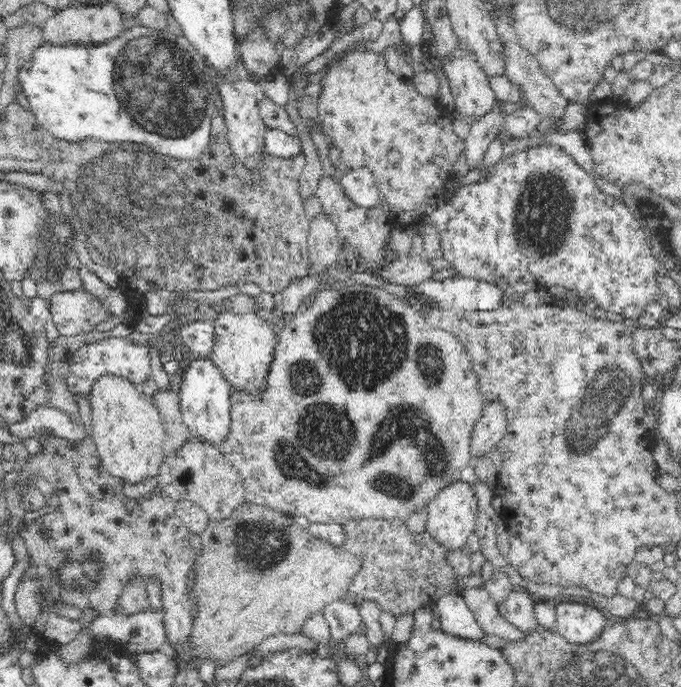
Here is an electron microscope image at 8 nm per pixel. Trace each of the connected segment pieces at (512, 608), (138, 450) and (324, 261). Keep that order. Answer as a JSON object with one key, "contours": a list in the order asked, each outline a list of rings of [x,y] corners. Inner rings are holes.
{"contours":[[[[523,588],[514,589],[508,601],[499,606],[499,613],[520,632],[539,631],[535,613],[536,599]]],[[[103,376],[96,382],[91,393],[92,438],[96,444],[96,456],[106,472],[122,484],[142,484],[160,474],[160,468],[166,464],[164,456],[165,431],[161,414],[151,399],[140,388],[134,387],[118,376]]],[[[323,213],[311,220],[306,243],[309,262],[306,276],[328,272],[339,257],[342,240],[332,221]]]]}

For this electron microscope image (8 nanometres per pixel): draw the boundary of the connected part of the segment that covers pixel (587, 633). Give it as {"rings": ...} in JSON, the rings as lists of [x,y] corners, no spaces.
{"rings":[[[564,603],[556,608],[556,628],[572,644],[588,644],[602,636],[612,618],[596,605]]]}

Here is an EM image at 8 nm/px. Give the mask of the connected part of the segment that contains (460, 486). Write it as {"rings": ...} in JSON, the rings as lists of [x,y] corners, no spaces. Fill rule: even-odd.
{"rings":[[[459,481],[444,488],[428,503],[426,510],[425,532],[436,544],[448,551],[460,550],[466,546],[468,538],[474,534],[476,510],[476,501],[468,484]]]}

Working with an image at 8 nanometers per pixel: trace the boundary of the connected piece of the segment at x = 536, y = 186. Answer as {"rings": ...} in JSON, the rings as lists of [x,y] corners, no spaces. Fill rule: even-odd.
{"rings":[[[540,145],[532,147],[527,151],[521,151],[510,156],[508,160],[499,162],[496,166],[496,174],[482,182],[482,184],[466,185],[453,198],[453,202],[447,202],[444,198],[438,199],[436,202],[425,206],[420,212],[422,220],[418,224],[412,224],[412,230],[416,235],[421,233],[421,228],[426,226],[434,226],[441,238],[441,246],[444,258],[448,260],[451,267],[458,272],[457,276],[468,276],[478,279],[484,279],[488,283],[496,284],[502,288],[503,294],[520,295],[523,291],[539,289],[546,286],[560,285],[570,290],[573,290],[580,296],[582,300],[593,298],[593,301],[598,306],[608,306],[608,304],[620,304],[620,302],[644,302],[644,298],[648,300],[650,292],[648,288],[656,290],[656,274],[664,274],[663,270],[657,265],[656,259],[651,255],[651,250],[645,235],[645,232],[640,227],[638,219],[634,217],[630,209],[620,200],[610,198],[610,195],[604,194],[596,182],[594,174],[587,172],[580,167],[574,158],[568,152],[554,145]]]}

